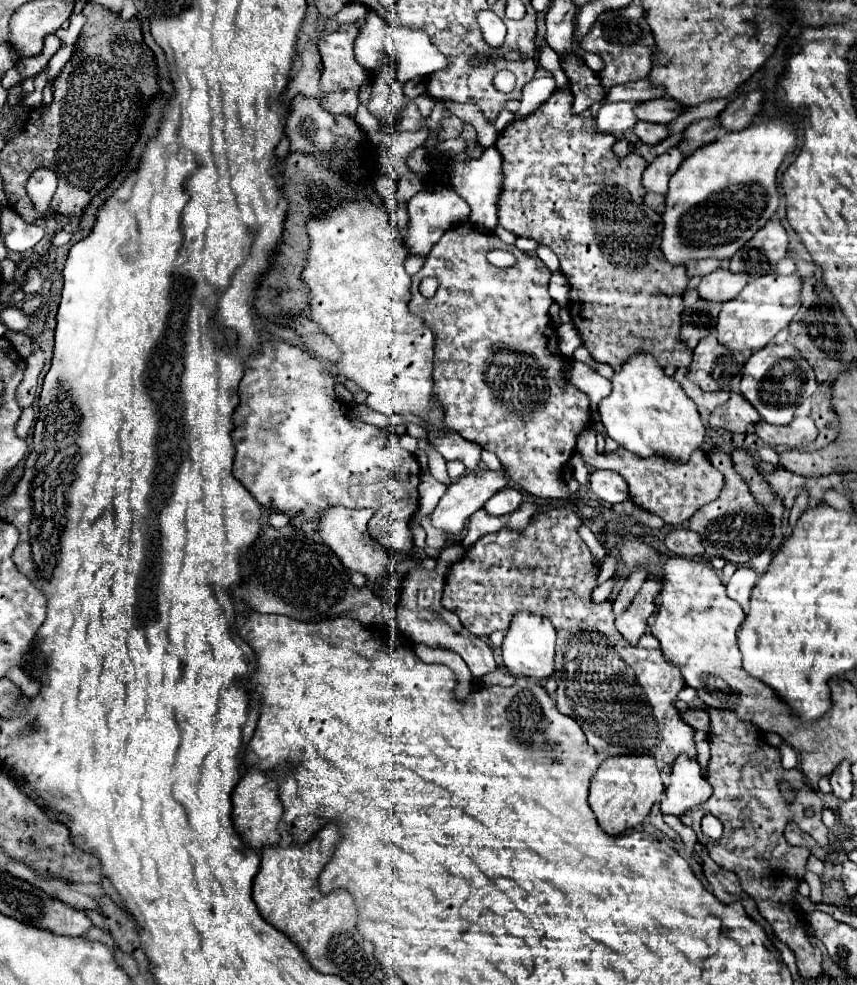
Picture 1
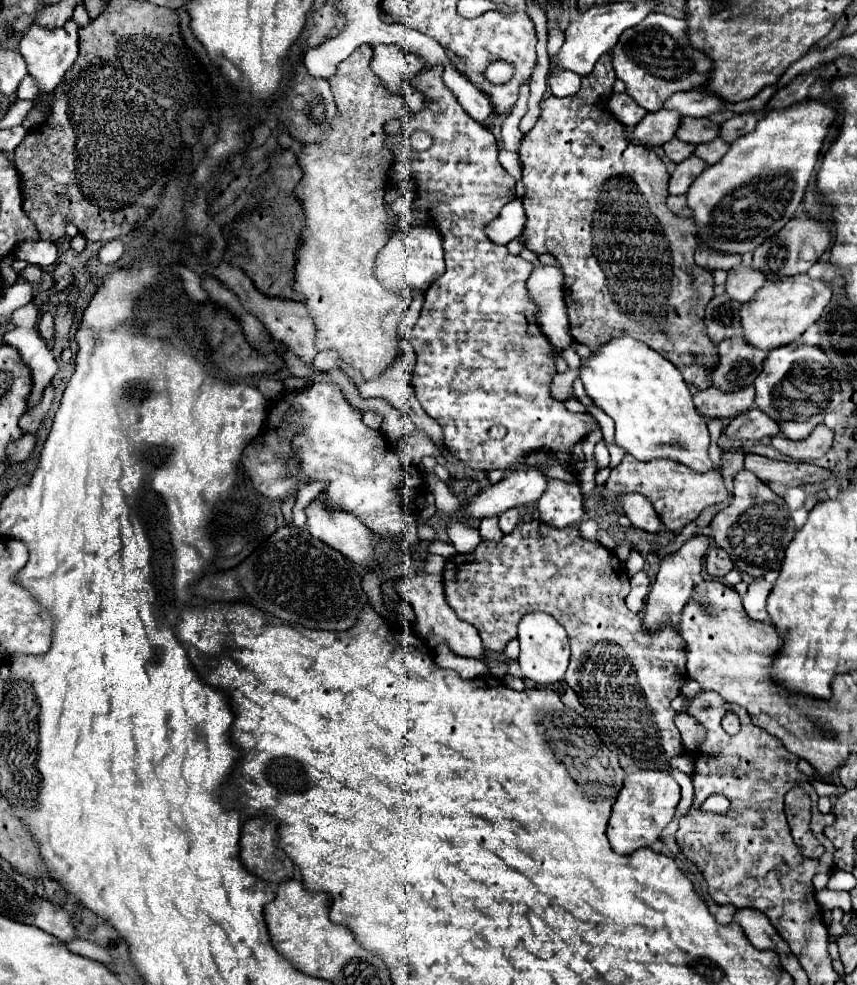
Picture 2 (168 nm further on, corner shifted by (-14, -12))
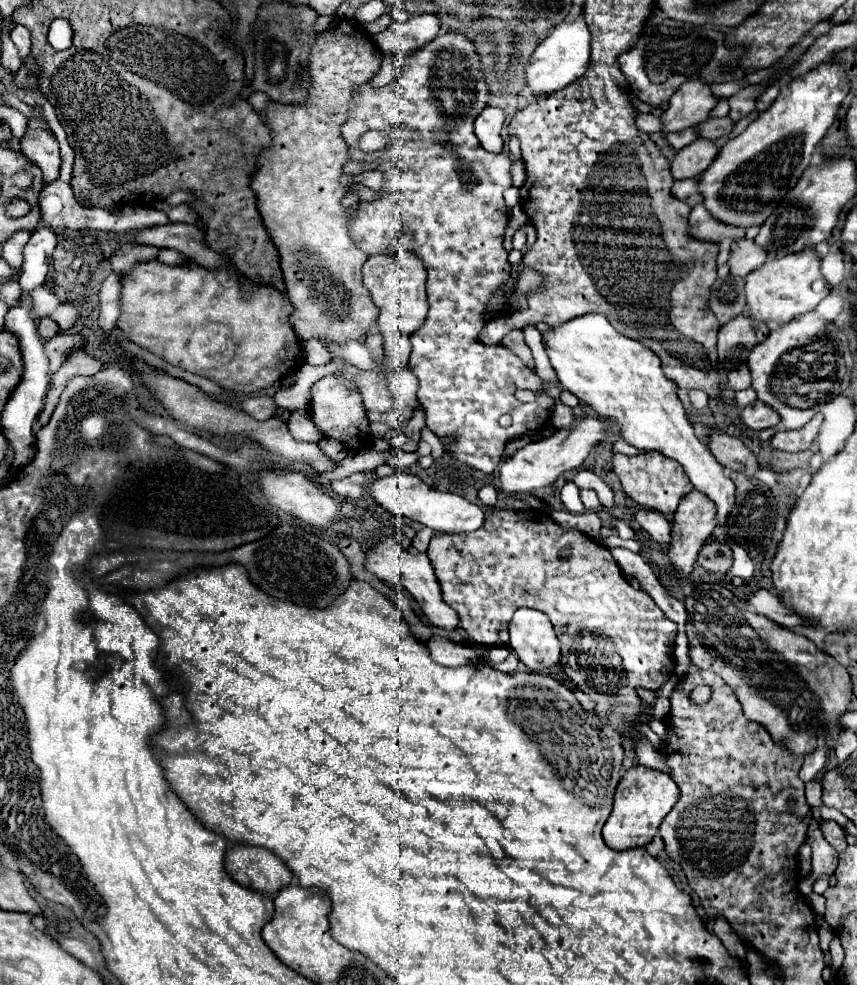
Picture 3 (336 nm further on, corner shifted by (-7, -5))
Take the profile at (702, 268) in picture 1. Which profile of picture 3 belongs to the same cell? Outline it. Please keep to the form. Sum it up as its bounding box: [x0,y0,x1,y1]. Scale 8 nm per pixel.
[690,204,744,242]

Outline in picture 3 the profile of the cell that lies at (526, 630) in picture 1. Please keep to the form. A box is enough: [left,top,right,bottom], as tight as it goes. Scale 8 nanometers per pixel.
[510,608,560,672]

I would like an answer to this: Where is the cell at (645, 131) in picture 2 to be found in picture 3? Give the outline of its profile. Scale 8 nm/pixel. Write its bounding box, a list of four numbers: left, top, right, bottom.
[662,80,718,132]

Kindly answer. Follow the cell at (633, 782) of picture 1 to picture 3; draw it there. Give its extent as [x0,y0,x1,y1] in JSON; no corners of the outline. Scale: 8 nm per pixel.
[602,766,680,850]

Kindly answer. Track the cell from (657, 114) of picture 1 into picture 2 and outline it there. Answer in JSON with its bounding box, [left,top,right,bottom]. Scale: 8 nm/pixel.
[675,117,719,145]

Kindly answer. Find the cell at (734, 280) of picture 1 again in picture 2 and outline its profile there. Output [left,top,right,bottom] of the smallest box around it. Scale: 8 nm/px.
[725,265,765,303]

